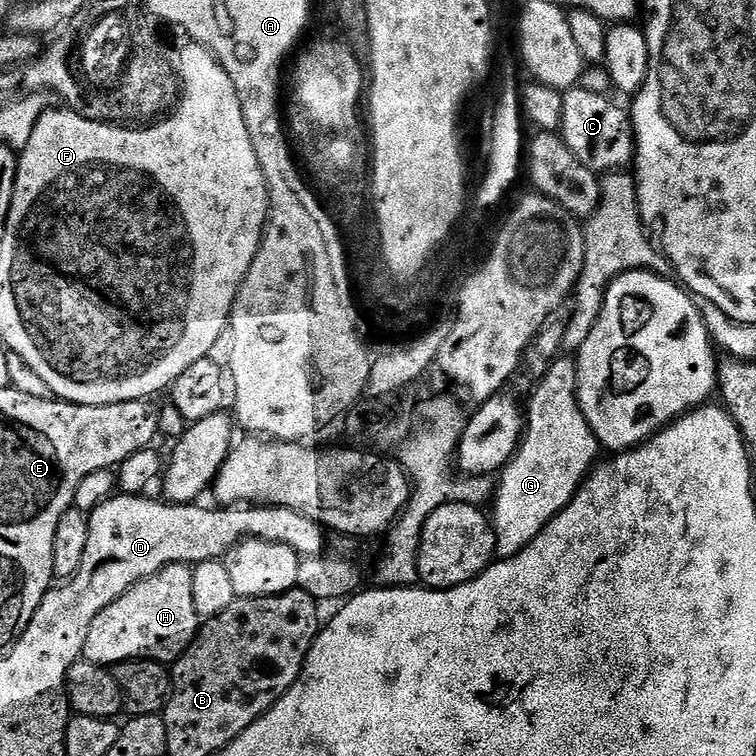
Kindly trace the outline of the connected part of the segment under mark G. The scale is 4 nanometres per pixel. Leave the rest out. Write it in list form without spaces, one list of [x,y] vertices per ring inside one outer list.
[[[557,358],[549,364],[548,368],[539,377],[540,385],[532,392],[532,401],[526,404],[526,427],[523,431],[523,439],[516,452],[513,454],[512,459],[505,465],[499,473],[498,483],[494,488],[494,499],[490,504],[490,519],[493,530],[496,532],[496,556],[503,558],[506,556],[513,556],[518,554],[521,550],[528,545],[536,535],[546,527],[549,522],[558,515],[559,512],[565,508],[568,503],[574,498],[574,494],[579,490],[580,485],[583,484],[584,479],[587,478],[589,472],[592,471],[594,465],[597,463],[598,445],[596,443],[596,435],[590,430],[590,426],[586,422],[586,418],[580,409],[580,403],[576,397],[576,361],[572,358]]]

